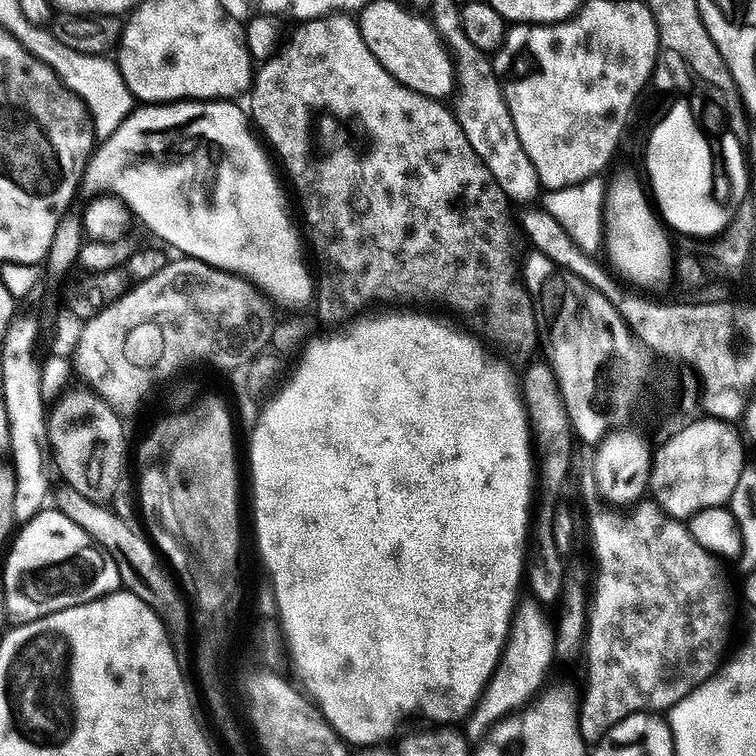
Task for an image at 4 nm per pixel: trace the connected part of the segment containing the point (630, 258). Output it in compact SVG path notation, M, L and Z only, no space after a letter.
M616 176L612 184L610 180L607 185L604 193L603 251L608 252L607 263L611 271L633 289L664 288L668 279L674 276L674 245L668 241L669 233L650 203L645 185L641 181L640 184L632 176Z

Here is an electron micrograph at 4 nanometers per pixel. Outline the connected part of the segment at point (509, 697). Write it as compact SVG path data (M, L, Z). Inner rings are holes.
M524 598L517 603L516 611L512 614L512 625L508 631L508 640L500 655L494 674L484 687L480 701L472 707L466 717L466 735L469 741L476 742L484 733L513 712L524 707L541 691L544 675L548 672L552 660L556 656L556 634L553 621L543 607L531 598Z

